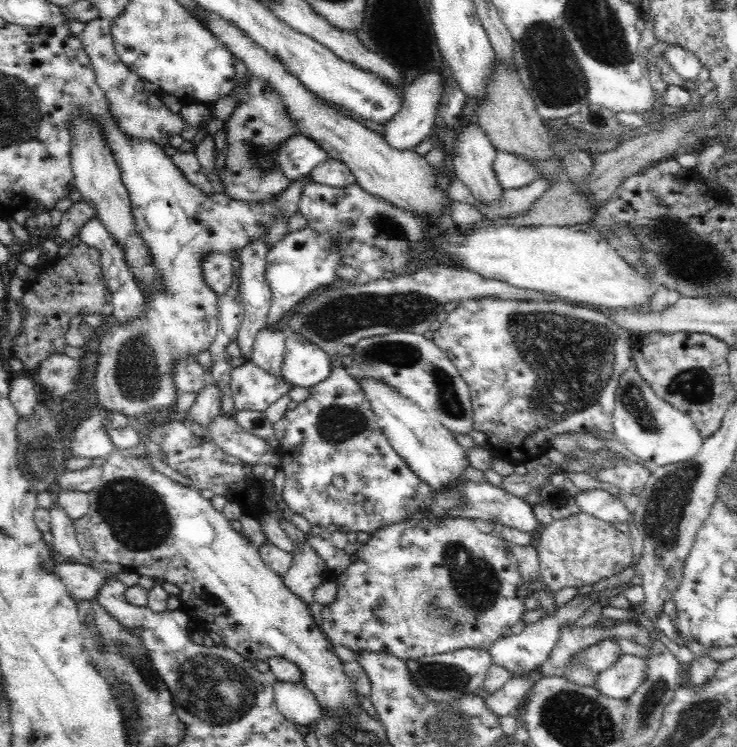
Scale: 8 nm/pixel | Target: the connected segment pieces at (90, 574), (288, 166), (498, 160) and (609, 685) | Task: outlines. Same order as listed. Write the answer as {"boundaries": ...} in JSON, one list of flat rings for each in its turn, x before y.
{"boundaries":[[[65,560,58,562,55,573,70,593,70,598,80,601,95,600,106,579,95,568]],[[298,133,278,148,274,156,274,165,286,178,293,181,306,177,314,166,330,159,330,155,318,143]],[[504,150,495,152,493,169,504,192,522,188,538,179,536,167,530,161,526,161,526,157]],[[623,654,612,666,603,670,595,686,614,699,627,699,646,678,646,661,637,655]]]}

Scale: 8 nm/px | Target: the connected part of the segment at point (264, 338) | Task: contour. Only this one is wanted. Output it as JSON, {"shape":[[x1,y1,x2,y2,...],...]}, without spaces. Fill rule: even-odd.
{"shape":[[263,329,254,339,251,362,264,372,283,378,281,367,285,352,287,332,281,330]]}

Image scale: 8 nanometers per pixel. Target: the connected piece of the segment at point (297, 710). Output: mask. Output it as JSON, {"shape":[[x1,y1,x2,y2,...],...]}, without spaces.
{"shape":[[272,679,278,712,290,722,311,728,320,720,321,706,306,685,300,682,278,682]]}

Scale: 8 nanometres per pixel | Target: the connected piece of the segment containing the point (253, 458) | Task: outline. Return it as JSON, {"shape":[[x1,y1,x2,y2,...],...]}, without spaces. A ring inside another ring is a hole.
{"shape":[[218,414,209,425,209,434,218,448,246,464,263,464,264,468,276,469,281,466,280,455,270,451,263,439,240,428,233,417,220,417]]}

